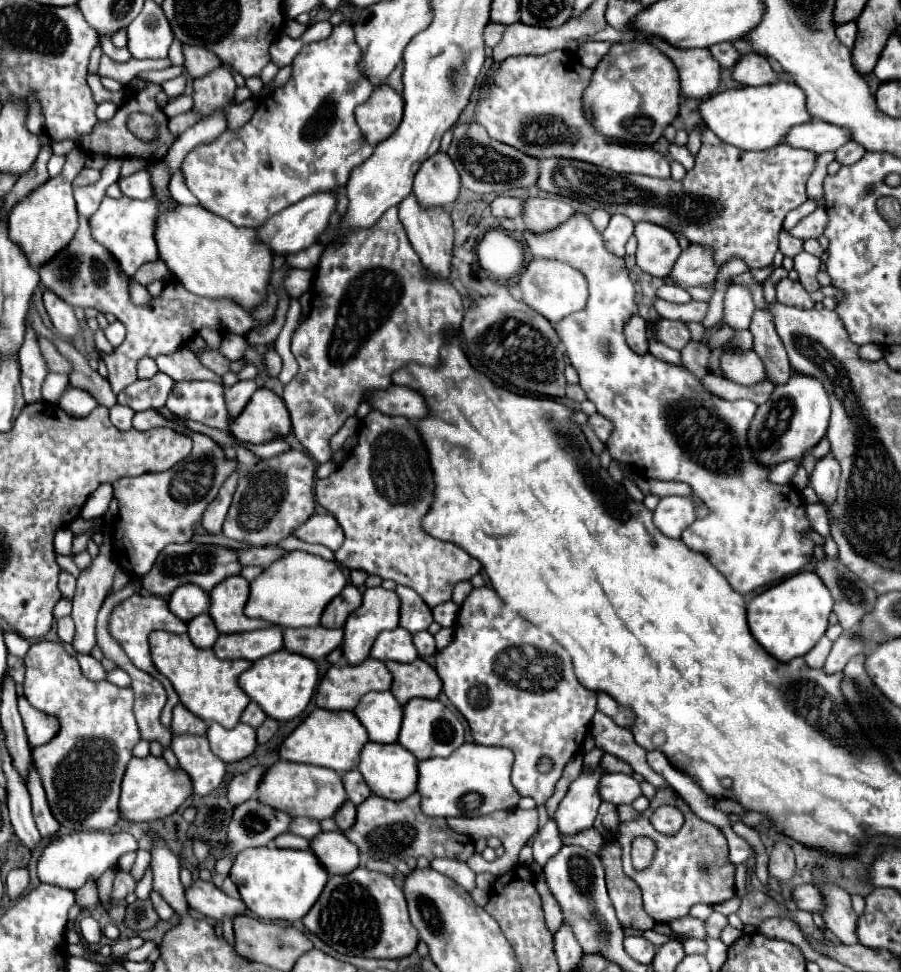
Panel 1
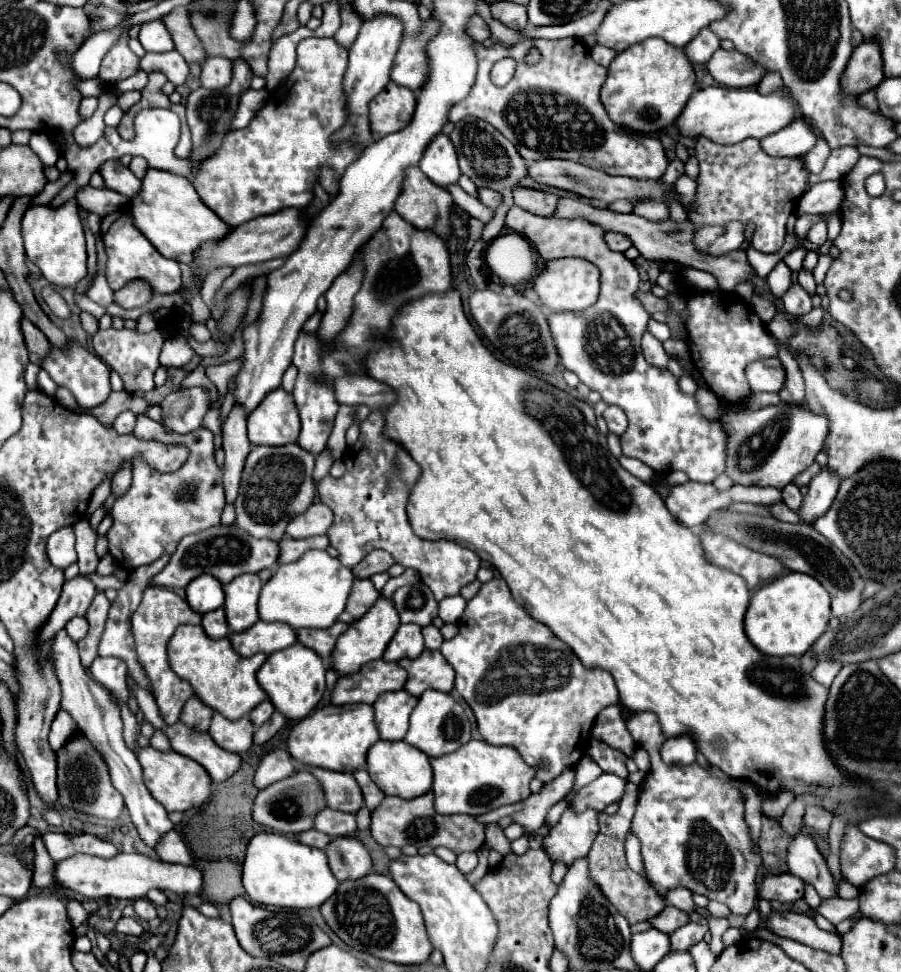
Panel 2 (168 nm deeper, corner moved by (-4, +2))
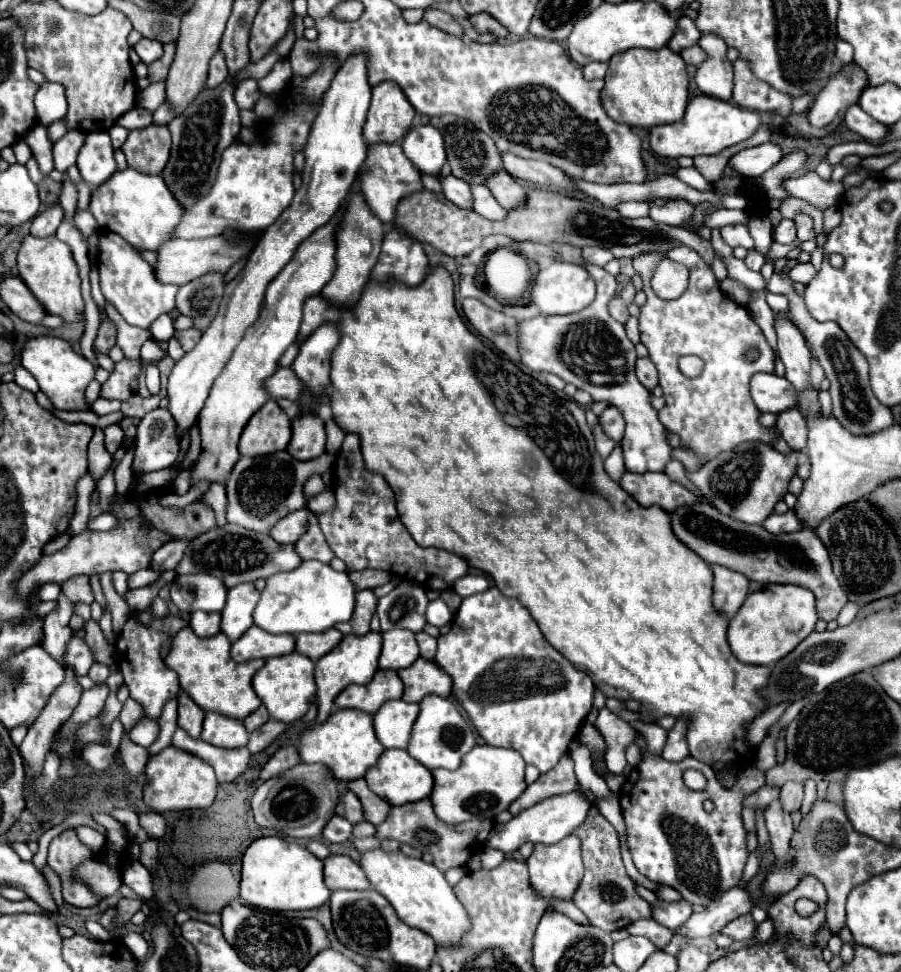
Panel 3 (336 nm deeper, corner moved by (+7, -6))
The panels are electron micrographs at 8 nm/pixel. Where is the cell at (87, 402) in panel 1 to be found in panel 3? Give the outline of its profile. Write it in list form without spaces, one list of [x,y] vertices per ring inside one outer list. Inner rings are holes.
[[[38,336],[26,342],[22,348],[22,366],[36,378],[40,390],[52,400],[58,410],[90,410],[86,402],[86,386],[94,380],[94,364],[76,354],[72,346],[56,336]]]

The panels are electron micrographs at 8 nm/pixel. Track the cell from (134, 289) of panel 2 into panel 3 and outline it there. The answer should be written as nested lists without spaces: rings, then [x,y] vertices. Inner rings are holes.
[[[104,318],[102,322],[100,322],[100,328],[98,328],[98,336],[96,336],[96,340],[94,340],[94,348],[98,350],[98,352],[104,352],[104,354],[108,354],[108,350],[116,344],[116,322],[114,320],[110,320],[110,318]]]

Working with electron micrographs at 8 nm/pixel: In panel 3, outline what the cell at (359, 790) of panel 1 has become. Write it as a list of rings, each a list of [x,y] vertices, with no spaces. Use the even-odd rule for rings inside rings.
[[[364,778],[350,780],[350,782],[348,782],[348,788],[360,798],[362,808],[364,808],[364,818],[366,818],[368,822],[372,822],[374,826],[378,826],[380,822],[386,820],[388,810],[390,810],[390,804],[388,804],[386,800],[380,800],[380,798],[366,786],[366,780],[364,780]]]

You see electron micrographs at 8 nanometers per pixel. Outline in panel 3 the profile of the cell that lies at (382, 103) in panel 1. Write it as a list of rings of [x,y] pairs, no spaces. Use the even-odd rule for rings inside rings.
[[[384,82],[372,88],[372,104],[364,124],[364,138],[368,144],[394,144],[410,130],[416,110],[408,104],[398,84]]]

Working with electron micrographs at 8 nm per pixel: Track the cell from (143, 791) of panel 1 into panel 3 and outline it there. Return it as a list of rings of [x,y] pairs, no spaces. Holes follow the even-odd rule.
[[[172,746],[164,748],[160,754],[150,756],[144,766],[146,786],[144,786],[144,804],[158,814],[164,812],[184,812],[208,808],[216,796],[216,776],[214,770],[200,758],[176,750]]]

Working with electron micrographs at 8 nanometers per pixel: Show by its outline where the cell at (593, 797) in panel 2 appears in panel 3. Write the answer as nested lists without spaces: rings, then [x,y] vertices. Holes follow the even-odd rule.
[[[578,790],[568,792],[568,794],[560,794],[560,796],[552,796],[548,800],[542,800],[540,804],[534,804],[532,808],[526,808],[524,812],[520,812],[518,816],[514,816],[508,824],[494,824],[492,834],[486,840],[488,848],[498,848],[502,852],[514,852],[518,850],[524,842],[542,842],[542,844],[556,844],[562,838],[570,836],[572,830],[576,830],[588,816],[588,810],[592,808],[592,802]]]

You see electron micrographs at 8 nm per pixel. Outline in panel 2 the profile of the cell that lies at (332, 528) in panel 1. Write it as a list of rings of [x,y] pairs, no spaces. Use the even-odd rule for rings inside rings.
[[[315,502],[315,504],[311,504],[311,508],[307,512],[299,514],[295,520],[291,520],[285,534],[291,538],[309,538],[309,536],[327,534],[331,522],[333,522],[333,512],[325,504]]]

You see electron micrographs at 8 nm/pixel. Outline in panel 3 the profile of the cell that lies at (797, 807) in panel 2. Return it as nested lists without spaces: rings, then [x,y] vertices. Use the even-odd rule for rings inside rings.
[[[788,782],[782,786],[780,790],[780,804],[784,808],[784,812],[792,814],[800,808],[800,802],[802,802],[802,796],[804,796],[804,786],[798,784],[798,782]]]

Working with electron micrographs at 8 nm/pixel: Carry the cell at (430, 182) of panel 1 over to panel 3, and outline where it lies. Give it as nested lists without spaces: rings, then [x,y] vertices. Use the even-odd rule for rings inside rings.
[[[432,124],[412,128],[402,140],[402,150],[406,158],[428,176],[438,176],[446,162],[442,134]]]

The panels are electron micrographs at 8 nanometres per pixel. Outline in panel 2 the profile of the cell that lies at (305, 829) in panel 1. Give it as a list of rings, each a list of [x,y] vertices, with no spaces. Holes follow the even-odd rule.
[[[325,808],[315,816],[315,830],[325,832],[329,836],[351,836],[357,832],[357,824],[353,824],[353,814]]]

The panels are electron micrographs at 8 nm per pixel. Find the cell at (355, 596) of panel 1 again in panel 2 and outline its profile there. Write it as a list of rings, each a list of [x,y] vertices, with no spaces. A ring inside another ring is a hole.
[[[355,580],[349,602],[347,602],[347,608],[343,610],[339,620],[347,622],[347,624],[359,620],[375,604],[377,598],[379,598],[379,592],[375,590],[371,580]]]

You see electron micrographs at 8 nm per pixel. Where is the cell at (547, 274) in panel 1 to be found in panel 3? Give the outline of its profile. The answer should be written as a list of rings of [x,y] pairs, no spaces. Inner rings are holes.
[[[554,262],[554,264],[542,268],[530,290],[530,298],[540,308],[542,314],[582,312],[586,306],[590,306],[594,296],[596,296],[596,288],[594,288],[592,276],[582,266],[566,264],[566,262]]]

